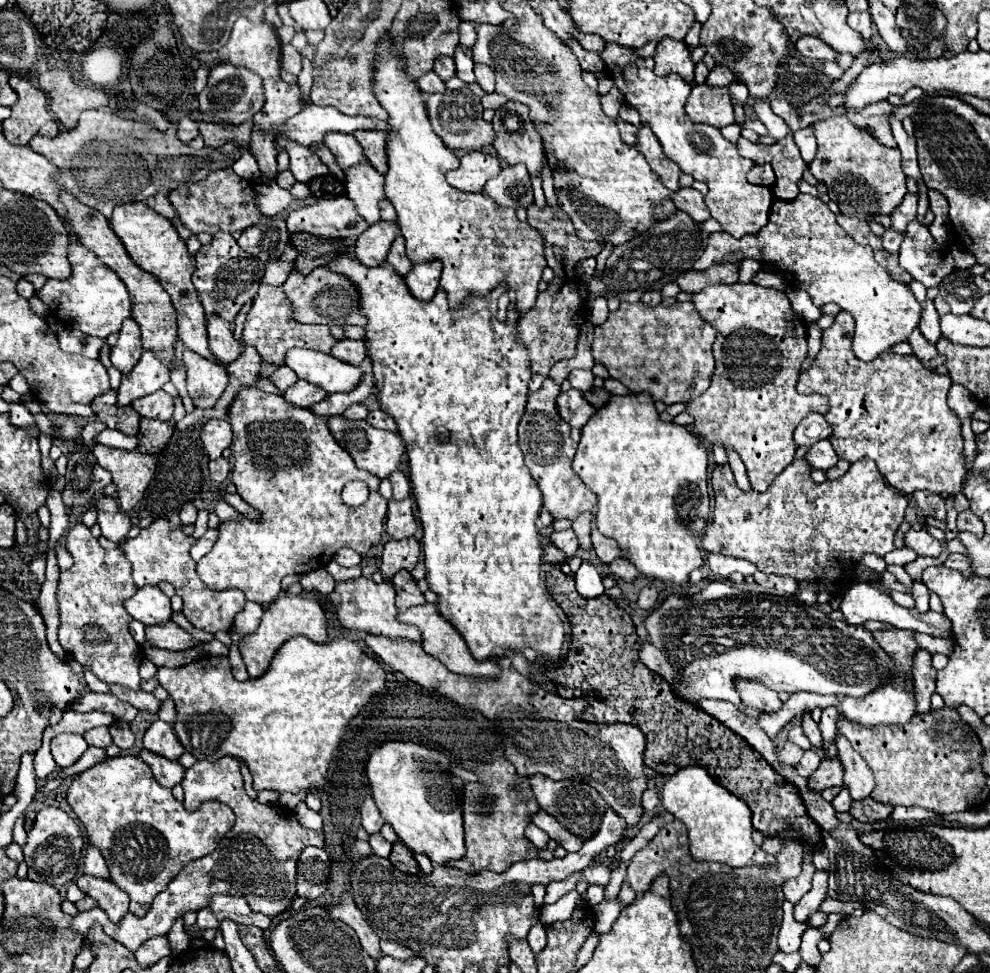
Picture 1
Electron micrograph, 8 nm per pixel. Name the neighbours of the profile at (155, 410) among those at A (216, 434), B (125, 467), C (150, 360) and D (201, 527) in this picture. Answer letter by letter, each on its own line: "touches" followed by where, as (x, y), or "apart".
A: apart
B: apart
C: touches (145, 395)
D: apart

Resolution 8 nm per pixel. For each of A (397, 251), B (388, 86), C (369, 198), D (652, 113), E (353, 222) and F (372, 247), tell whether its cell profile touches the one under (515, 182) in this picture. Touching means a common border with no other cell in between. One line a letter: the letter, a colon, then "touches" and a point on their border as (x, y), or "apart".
A: apart
B: touches (496, 202)
C: apart
D: apart
E: apart
F: apart

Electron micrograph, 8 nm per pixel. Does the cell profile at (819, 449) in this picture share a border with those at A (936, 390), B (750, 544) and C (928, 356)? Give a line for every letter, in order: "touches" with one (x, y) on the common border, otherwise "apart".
A: touches (834, 448)
B: touches (809, 463)
C: apart

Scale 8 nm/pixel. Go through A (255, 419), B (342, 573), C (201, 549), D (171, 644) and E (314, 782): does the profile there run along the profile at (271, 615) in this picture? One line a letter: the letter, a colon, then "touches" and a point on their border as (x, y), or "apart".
A: touches (273, 601)
B: apart
C: apart
D: apart
E: touches (281, 645)

